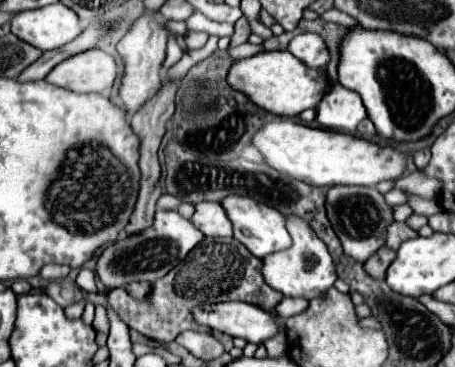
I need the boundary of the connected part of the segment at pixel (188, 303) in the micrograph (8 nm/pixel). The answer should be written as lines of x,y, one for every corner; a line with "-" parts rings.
204,238
184,260
182,270
172,270
164,278
156,280
146,300
134,300
124,288
114,288
108,294
110,306
122,316
122,320
152,340
170,342
184,330
210,332
198,326
190,318
190,310
200,304
214,304
226,300
244,300
250,304
262,304
260,308
272,312
274,306
284,298
278,290
270,288
262,278
262,262
248,252
236,238

